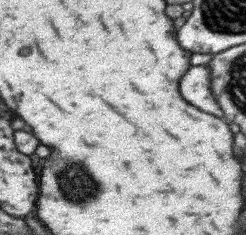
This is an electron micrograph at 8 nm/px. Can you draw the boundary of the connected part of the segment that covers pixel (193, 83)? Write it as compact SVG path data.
M192 66L182 82L178 84L180 94L186 102L190 102L192 106L196 106L198 110L206 112L206 114L214 115L217 118L223 116L222 110L218 107L212 91L210 91L210 75L208 75L208 67Z

